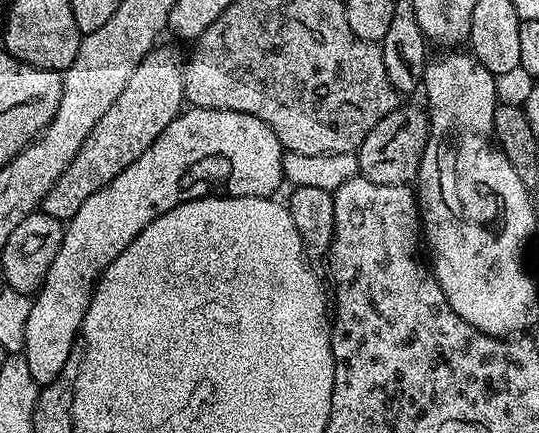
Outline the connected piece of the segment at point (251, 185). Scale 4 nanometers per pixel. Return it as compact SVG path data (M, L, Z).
M186 108L176 119L139 155L135 163L131 163L107 187L95 191L79 211L65 225L65 238L59 247L59 255L55 255L55 263L47 271L41 288L32 298L32 307L27 318L26 339L23 355L27 359L27 367L31 367L31 375L38 386L51 383L63 371L63 363L67 363L67 355L71 355L71 347L79 340L81 324L93 297L93 291L101 279L102 273L112 261L159 215L171 211L188 201L210 195L227 197L273 197L276 189L283 185L282 150L275 131L263 119L255 119L255 115L247 115L239 111L226 109L194 109Z

